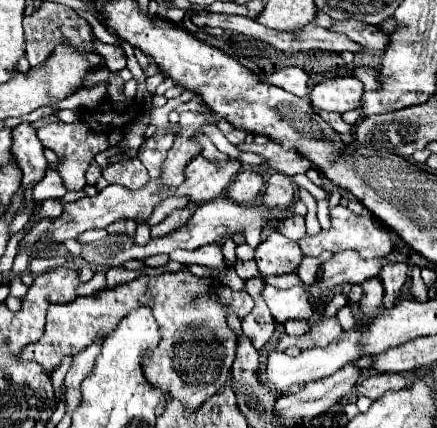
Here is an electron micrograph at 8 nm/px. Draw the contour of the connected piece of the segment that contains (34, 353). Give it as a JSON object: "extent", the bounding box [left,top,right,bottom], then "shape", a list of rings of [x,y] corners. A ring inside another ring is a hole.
{"extent":[22,272,254,412],"shape":[[[166,272],[158,276],[142,274],[132,282],[120,284],[112,290],[106,288],[96,294],[76,298],[70,304],[54,304],[46,316],[44,336],[38,342],[28,344],[22,350],[22,358],[36,360],[48,372],[54,372],[62,356],[80,352],[92,344],[98,334],[106,336],[130,310],[144,304],[152,308],[162,334],[158,348],[144,356],[144,376],[172,398],[178,398],[184,408],[194,412],[206,398],[220,392],[222,386],[228,384],[234,362],[236,334],[228,328],[226,314],[222,310],[222,298],[226,304],[230,304],[232,310],[236,310],[238,318],[244,318],[254,306],[254,300],[250,300],[246,292],[240,296],[230,288],[220,288],[218,300],[214,300],[208,294],[208,284],[210,280],[196,278],[190,272]],[[194,296],[200,296],[200,300],[190,302]]]}

